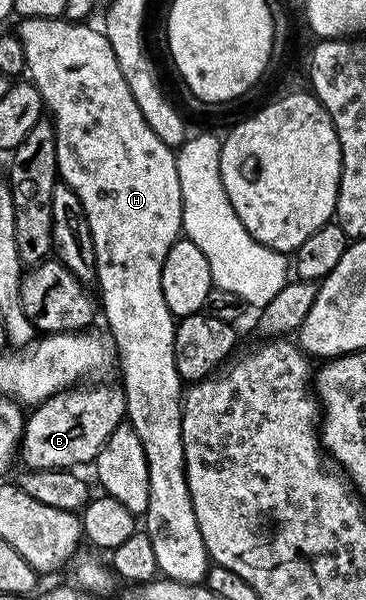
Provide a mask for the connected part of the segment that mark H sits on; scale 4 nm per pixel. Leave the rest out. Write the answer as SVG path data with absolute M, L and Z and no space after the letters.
M20 18L18 33L22 40L22 48L26 51L26 74L32 85L38 88L45 107L52 110L51 117L56 127L56 143L58 144L59 181L65 182L72 191L82 200L82 208L86 212L86 220L90 224L90 236L94 240L96 253L96 282L100 286L99 301L102 303L102 318L108 321L107 333L114 339L118 353L118 370L124 373L122 389L125 396L127 410L126 422L133 432L142 440L142 452L146 452L146 464L150 476L150 496L142 515L142 528L150 536L152 545L152 560L155 569L165 578L172 578L175 582L188 582L200 584L207 579L210 559L208 549L202 540L202 532L198 528L198 520L194 512L194 504L188 487L188 477L184 471L184 445L182 444L182 416L184 415L184 391L182 379L178 368L174 364L174 336L176 335L177 319L170 312L166 304L166 296L162 296L162 264L166 264L166 252L181 237L184 221L182 220L182 188L178 184L178 168L173 147L162 144L158 136L154 136L154 128L146 124L142 112L138 112L138 104L134 104L134 96L130 96L130 88L126 84L126 76L122 76L122 68L118 68L118 60L114 56L114 48L110 48L110 40L105 36L103 29L96 30L92 24L84 22L69 22L67 18Z

